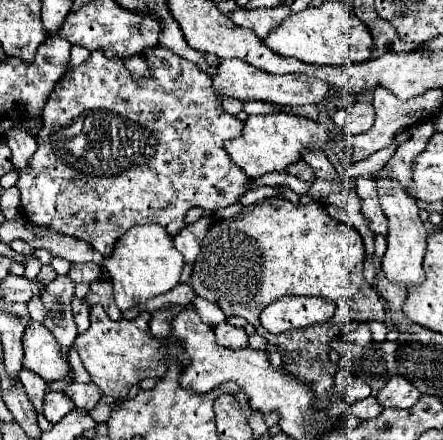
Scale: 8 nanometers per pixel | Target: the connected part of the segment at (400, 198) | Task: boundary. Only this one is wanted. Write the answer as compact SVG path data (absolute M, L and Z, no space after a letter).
M379 170L373 174L373 178L377 180L377 192L379 192L379 202L381 208L387 216L389 222L389 232L387 232L387 252L383 256L381 268L385 272L385 276L393 282L403 282L403 284L419 284L425 278L423 272L423 256L425 256L425 246L427 246L427 230L423 226L423 222L419 220L419 208L417 202L405 194L405 190L401 188L401 184L387 172L387 170Z

